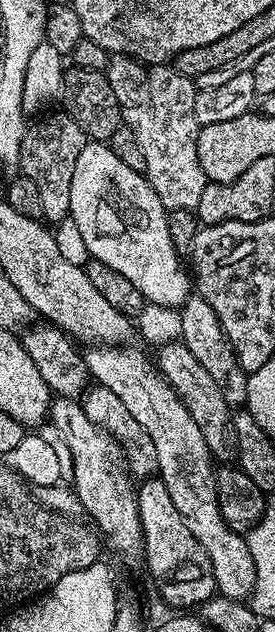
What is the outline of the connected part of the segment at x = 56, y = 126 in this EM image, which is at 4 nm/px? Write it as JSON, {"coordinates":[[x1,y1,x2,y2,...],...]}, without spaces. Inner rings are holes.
{"coordinates":[[65,112,54,114,51,118,42,118,35,126,34,123,27,125,24,136,20,140,17,169,24,176,28,176,28,180,36,183,44,208,42,218,47,223,57,224,70,216,72,172,76,168,76,159,85,148,87,141,80,124,76,124,76,120,72,120]]}

